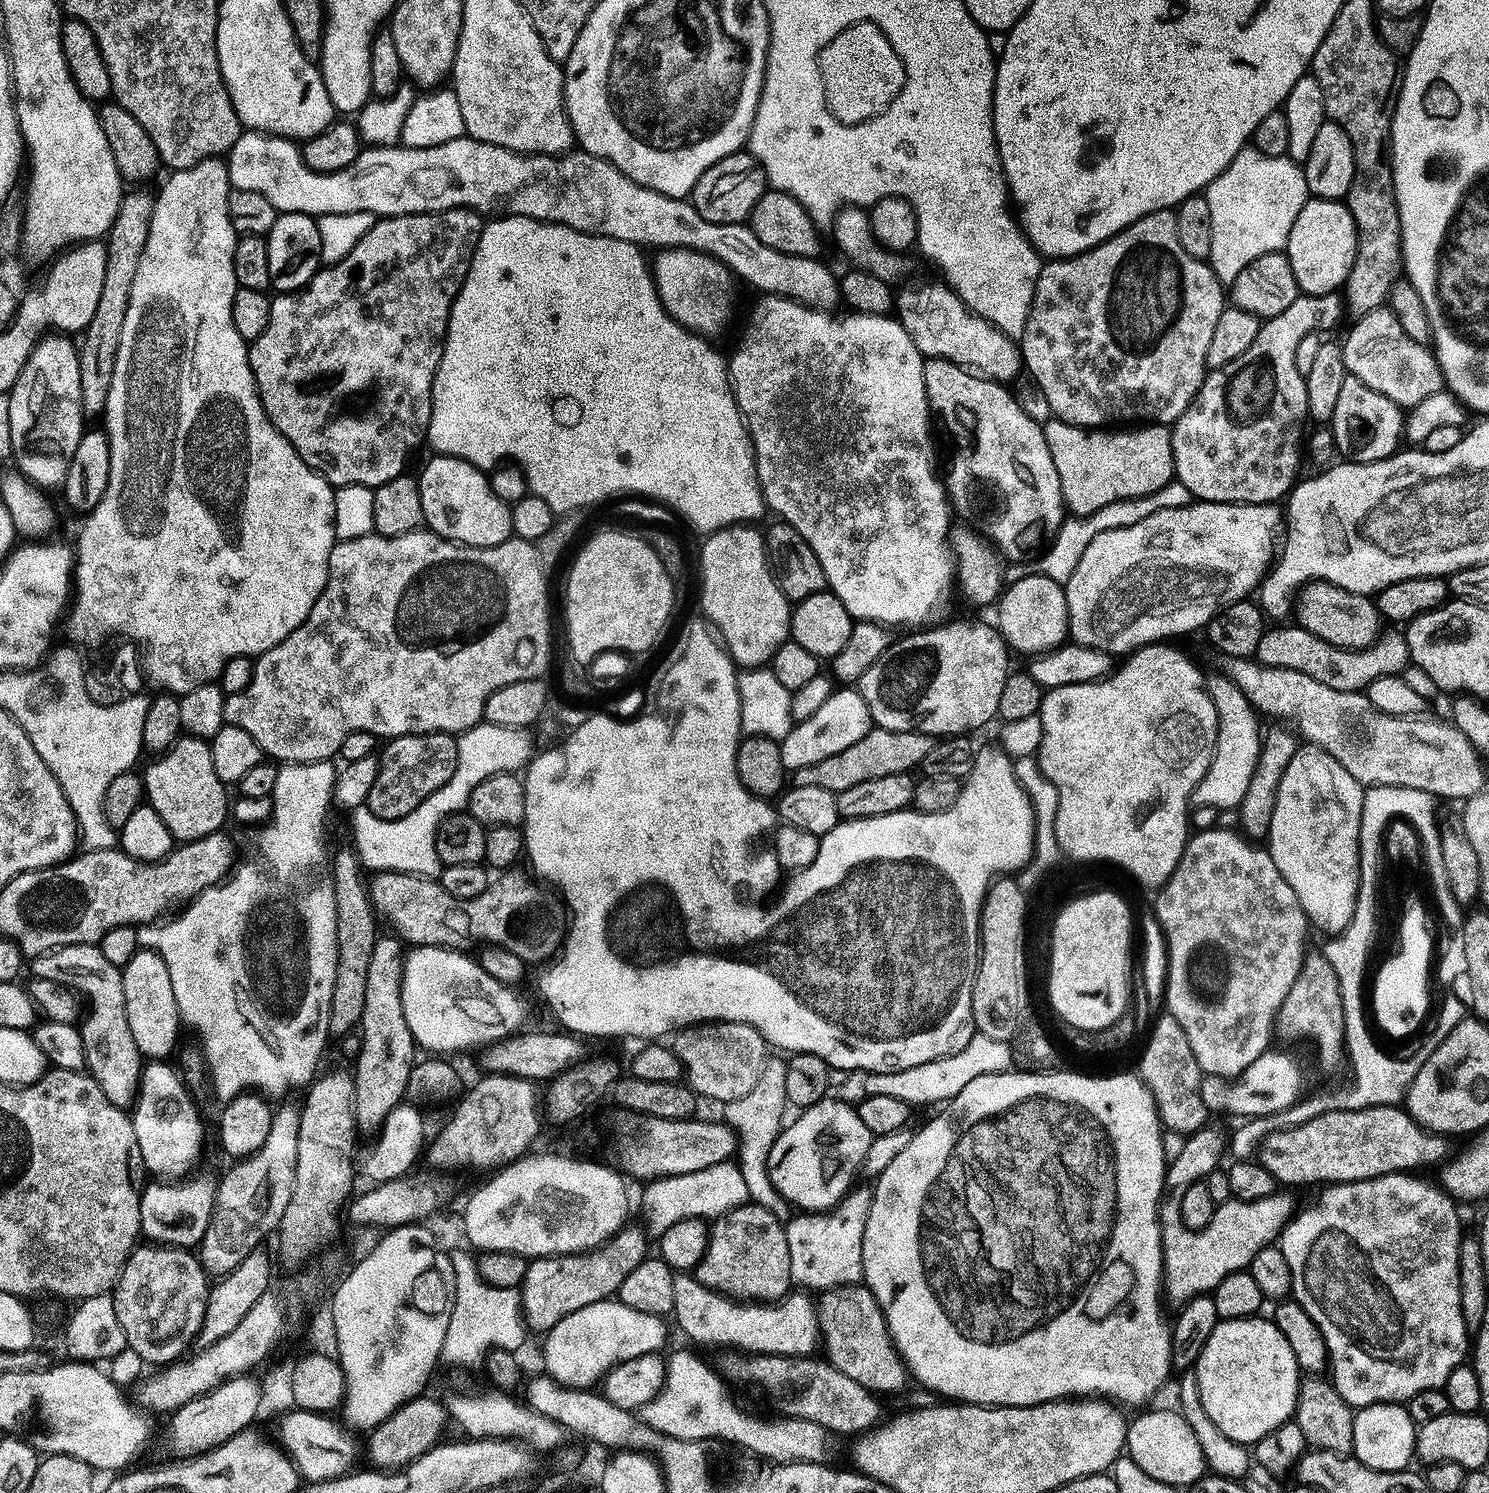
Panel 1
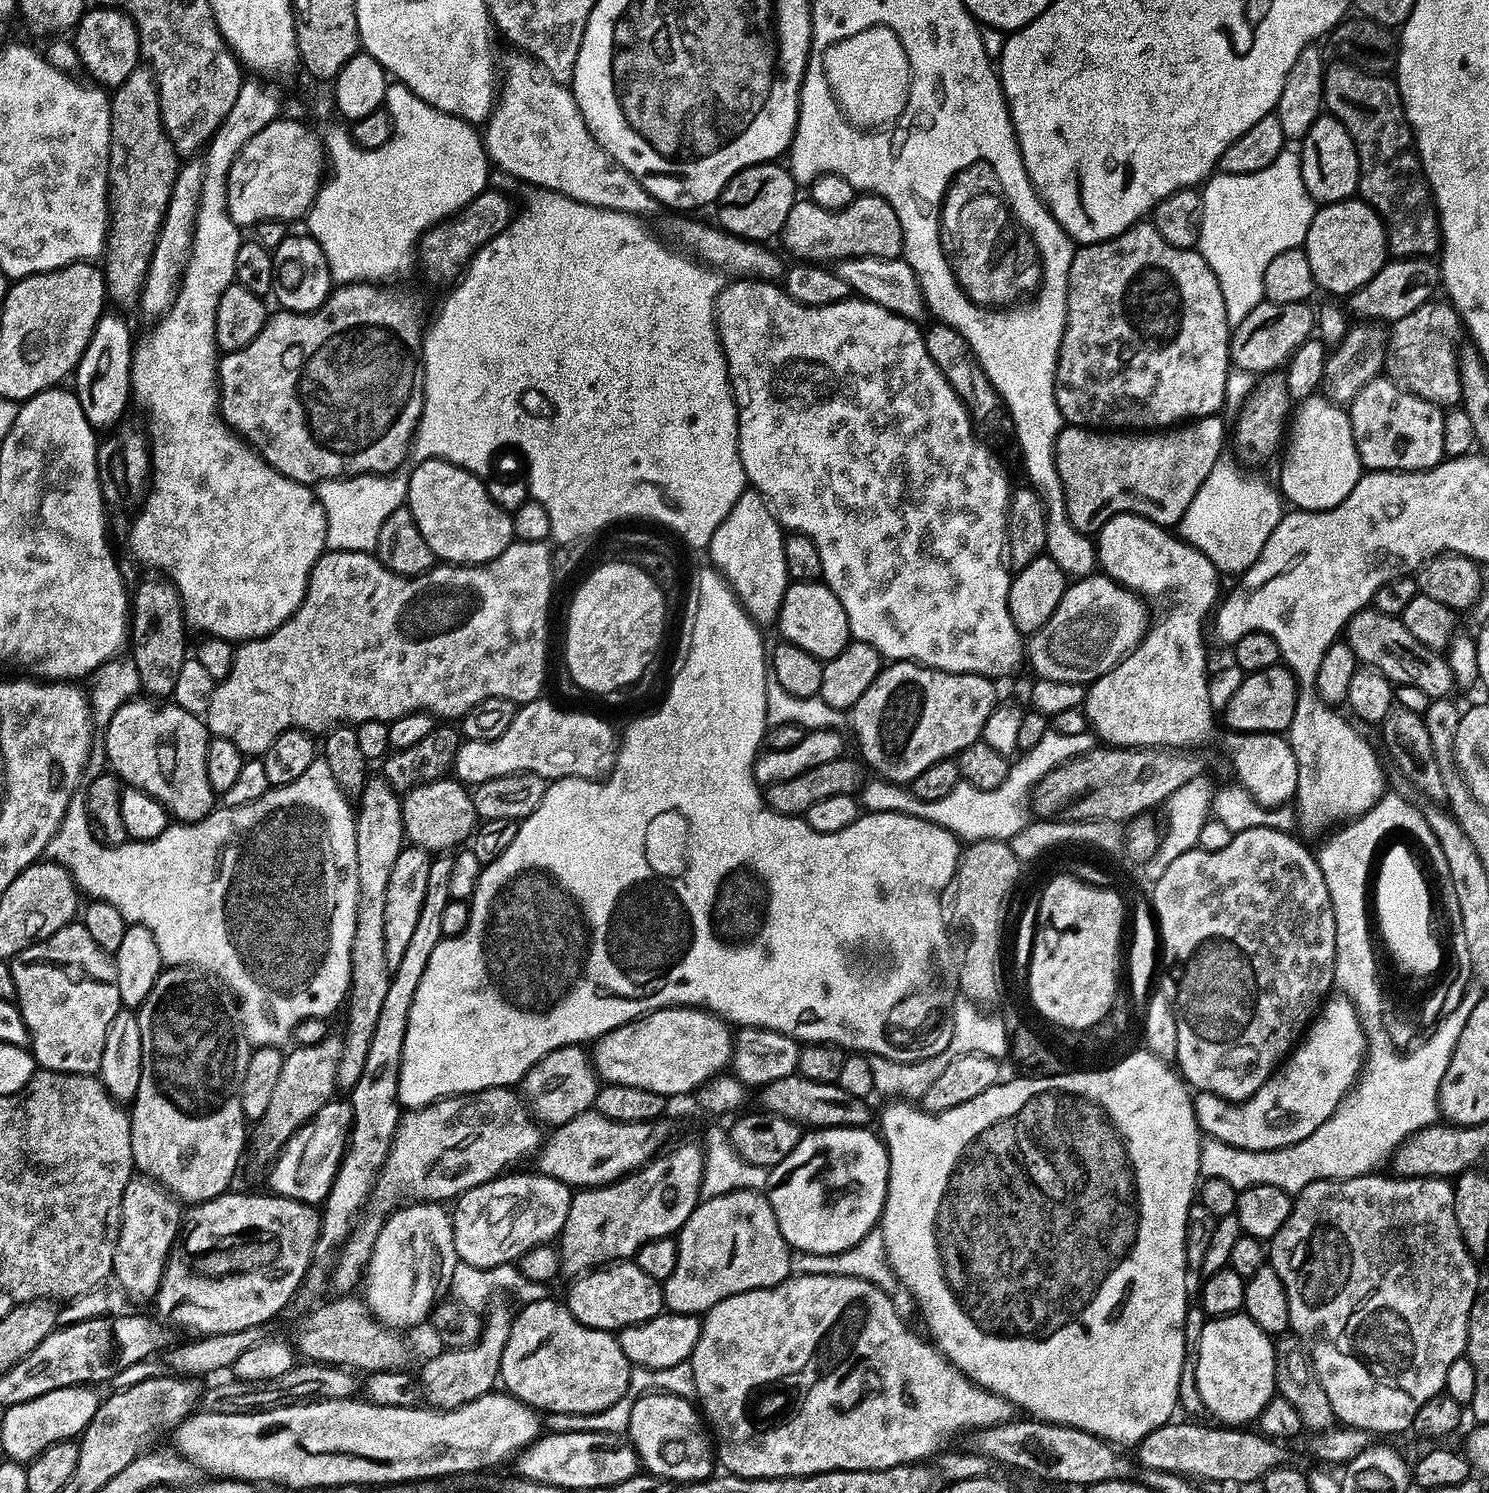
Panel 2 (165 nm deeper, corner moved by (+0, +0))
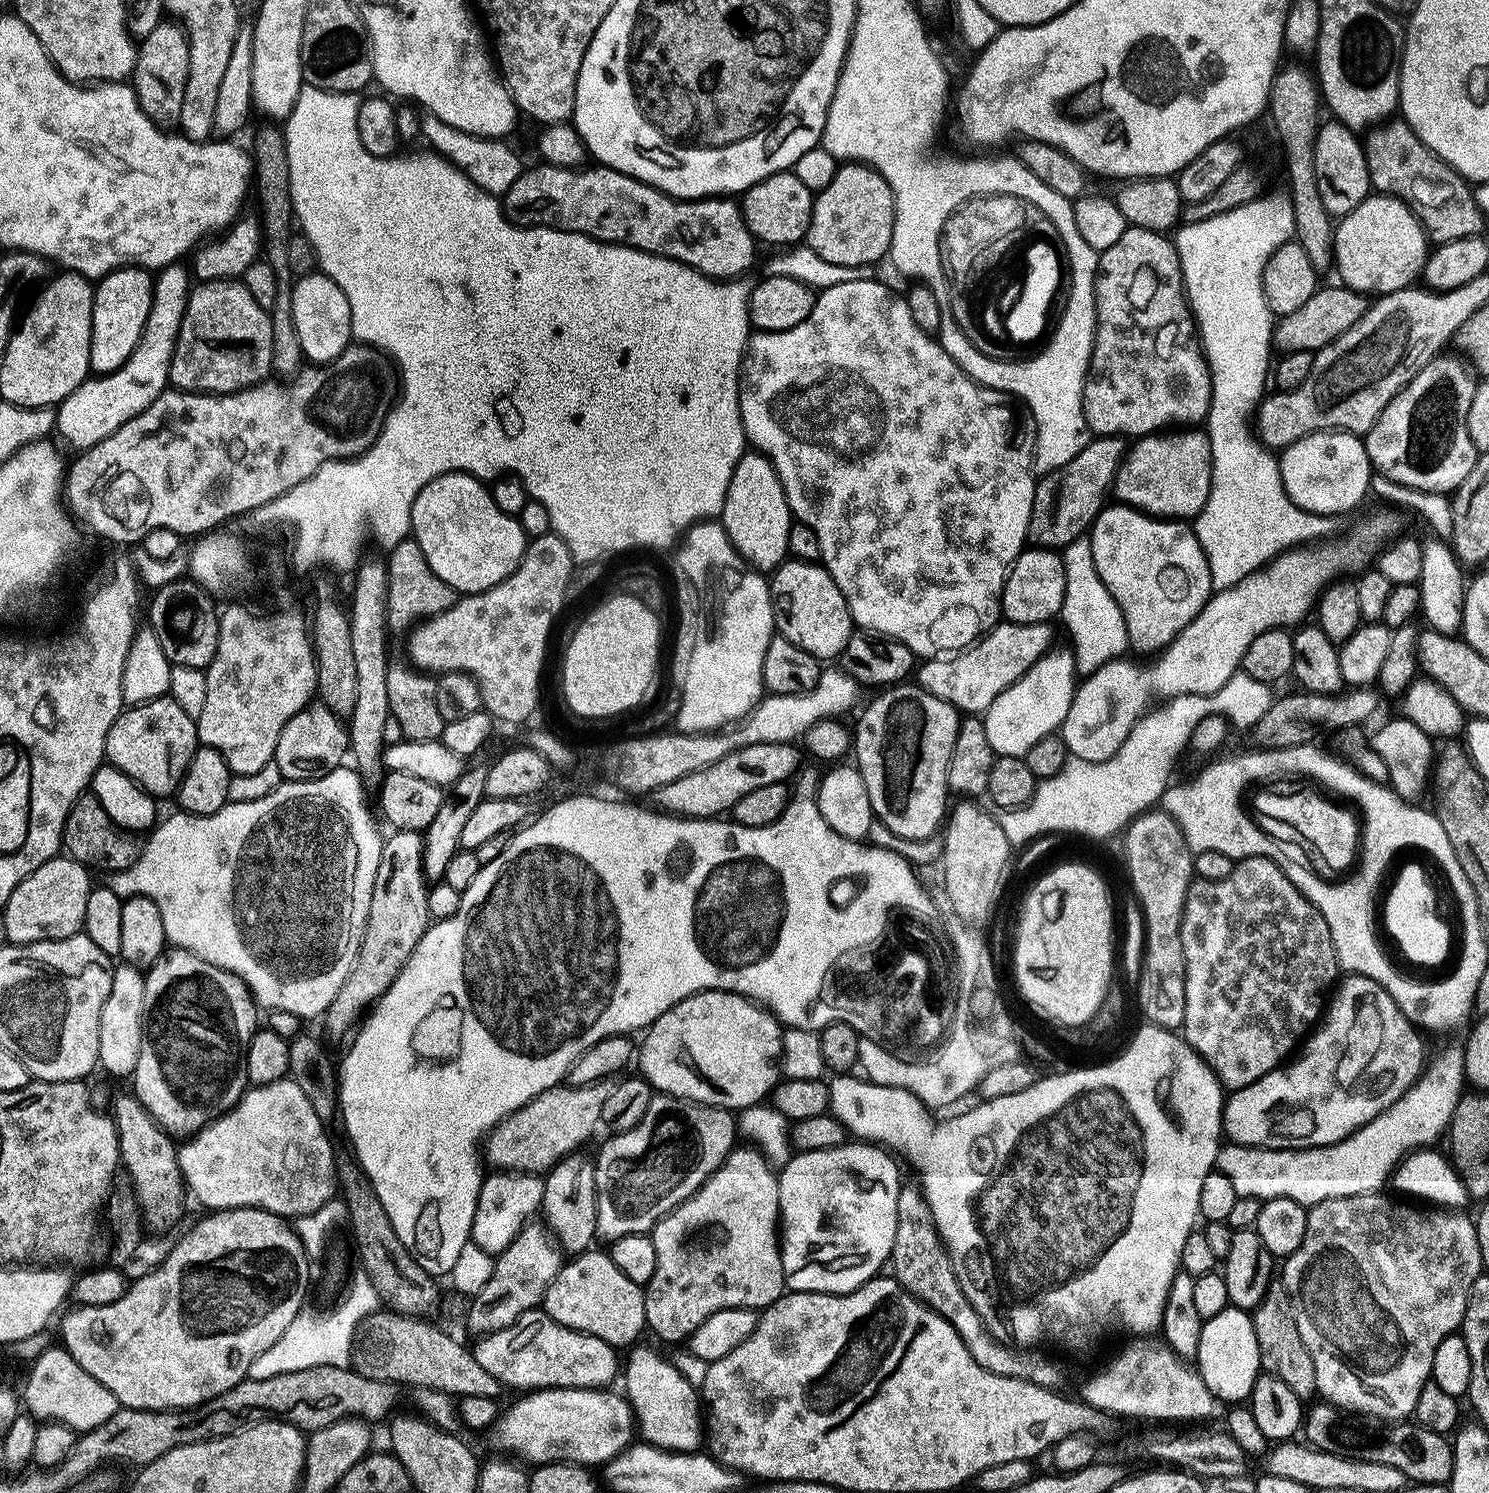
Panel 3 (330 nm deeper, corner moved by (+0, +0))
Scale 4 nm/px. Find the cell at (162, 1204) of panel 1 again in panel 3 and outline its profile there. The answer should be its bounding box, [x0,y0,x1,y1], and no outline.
[134,950,261,1138]

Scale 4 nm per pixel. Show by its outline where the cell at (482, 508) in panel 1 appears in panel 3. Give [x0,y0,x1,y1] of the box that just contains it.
[412,472,530,596]

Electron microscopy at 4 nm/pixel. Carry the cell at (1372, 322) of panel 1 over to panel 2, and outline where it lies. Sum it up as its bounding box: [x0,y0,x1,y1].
[1391,300,1464,408]

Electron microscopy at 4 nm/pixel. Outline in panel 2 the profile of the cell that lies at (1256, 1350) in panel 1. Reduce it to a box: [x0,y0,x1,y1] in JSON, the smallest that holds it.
[1198,1314,1277,1426]

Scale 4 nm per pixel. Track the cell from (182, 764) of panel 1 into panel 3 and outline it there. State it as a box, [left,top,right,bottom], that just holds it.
[106,698,199,797]

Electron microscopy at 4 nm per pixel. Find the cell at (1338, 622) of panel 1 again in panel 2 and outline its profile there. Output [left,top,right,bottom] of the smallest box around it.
[1346,610,1457,700]

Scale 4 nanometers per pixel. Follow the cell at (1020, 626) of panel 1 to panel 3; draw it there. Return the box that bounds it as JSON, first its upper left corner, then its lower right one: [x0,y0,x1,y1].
[1002,547,1066,624]

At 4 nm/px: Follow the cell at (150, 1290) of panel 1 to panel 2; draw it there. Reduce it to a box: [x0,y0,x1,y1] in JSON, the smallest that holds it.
[114,1178,182,1305]

